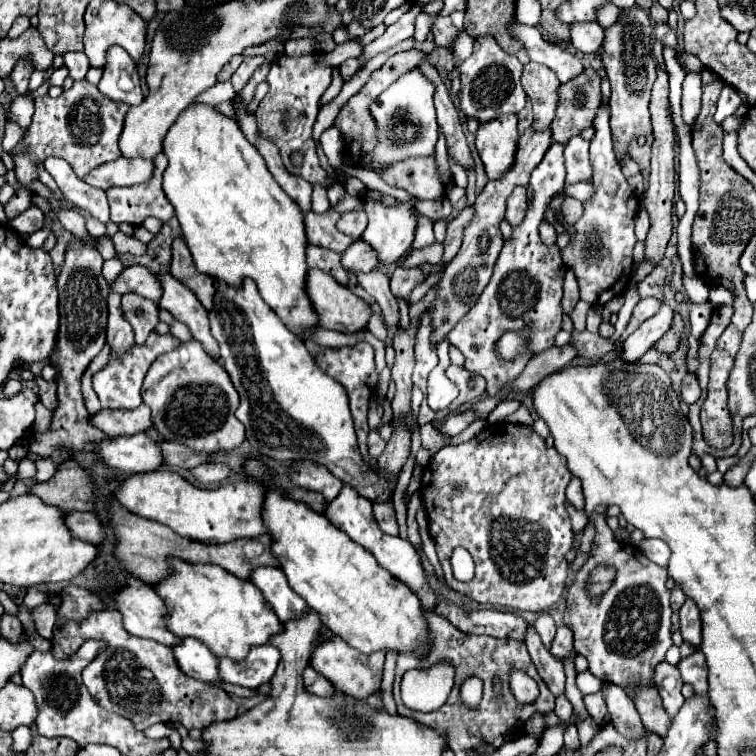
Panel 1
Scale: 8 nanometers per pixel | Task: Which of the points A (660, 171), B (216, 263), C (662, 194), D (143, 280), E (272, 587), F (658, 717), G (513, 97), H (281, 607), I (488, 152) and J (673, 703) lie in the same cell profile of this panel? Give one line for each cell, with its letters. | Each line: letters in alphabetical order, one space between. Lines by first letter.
A C
B
D
E H
F
G
I
J

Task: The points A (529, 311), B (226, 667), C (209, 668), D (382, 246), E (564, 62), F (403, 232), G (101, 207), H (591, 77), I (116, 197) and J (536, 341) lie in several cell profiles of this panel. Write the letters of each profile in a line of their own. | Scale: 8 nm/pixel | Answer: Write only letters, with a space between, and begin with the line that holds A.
A J
B
C
D F
E
G
H
I

